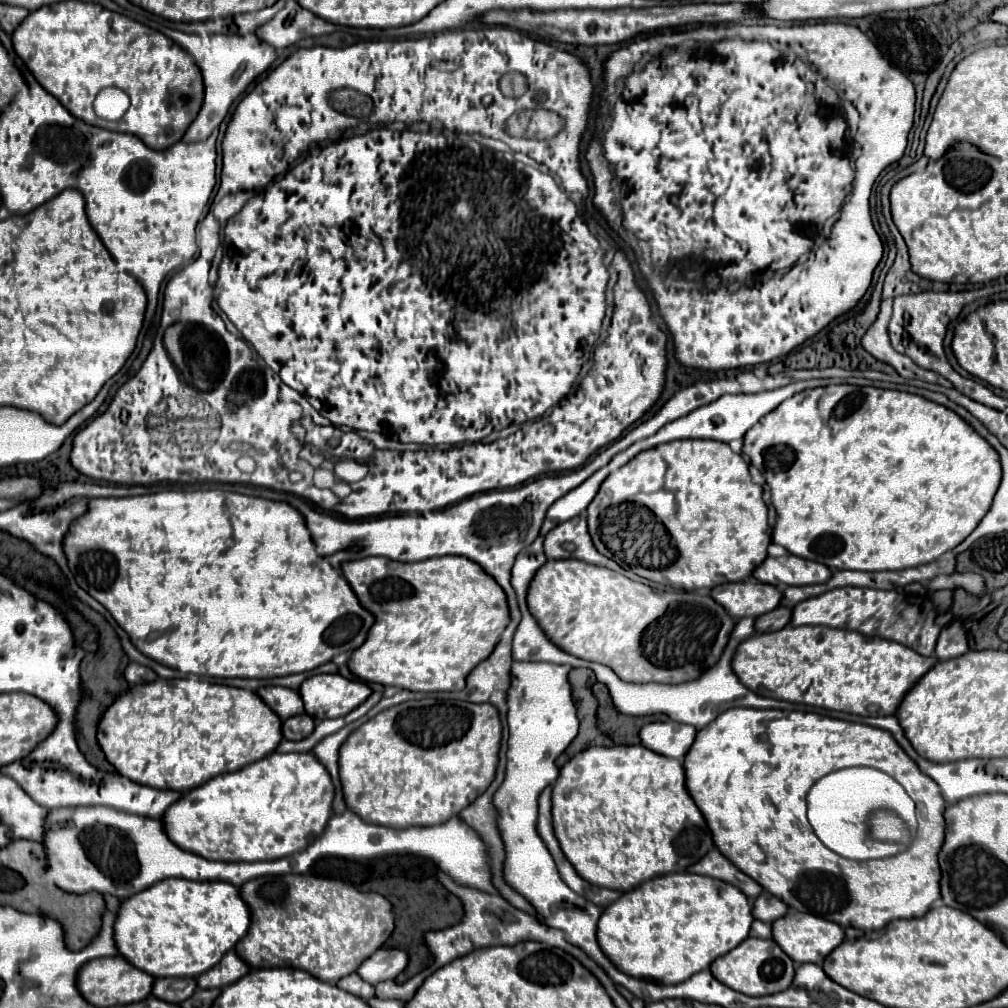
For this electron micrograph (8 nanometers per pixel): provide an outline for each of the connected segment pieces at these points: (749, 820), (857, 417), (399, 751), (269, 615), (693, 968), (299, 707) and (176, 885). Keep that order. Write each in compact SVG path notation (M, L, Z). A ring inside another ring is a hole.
M732 707L728 711L724 711L720 717L716 717L716 721L712 725L706 725L702 731L696 733L696 741L692 745L692 749L688 751L686 759L684 759L684 769L686 769L686 781L688 781L688 791L692 793L692 799L696 801L696 805L700 805L700 811L704 813L706 821L708 821L708 827L712 829L712 839L716 843L716 847L720 849L720 853L724 857L728 857L740 871L744 871L746 875L750 875L754 881L758 881L766 891L770 891L772 895L776 895L778 899L782 899L790 909L796 909L796 911L804 911L804 913L812 913L812 915L818 915L818 917L824 917L828 921L836 921L838 925L842 927L856 927L856 929L880 929L884 927L888 921L892 919L916 919L916 917L922 917L930 905L934 901L940 899L940 865L938 865L938 853L940 853L940 831L942 831L942 843L944 843L944 797L940 793L940 787L936 785L934 779L930 779L928 775L924 775L918 765L902 751L902 747L894 741L892 733L884 731L884 729L876 729L876 727L870 727L870 725L856 725L856 723L850 723L850 721L842 721L842 719L832 719L832 717L824 717L824 715L818 715L818 713L806 713L806 711L780 711L780 709L746 709L746 707ZM846 767L874 767L878 771L884 771L888 773L890 777L894 777L904 789L906 793L912 797L914 803L920 803L924 809L922 809L922 815L920 815L920 821L926 821L930 825L930 831L928 831L928 841L924 841L922 837L922 831L918 831L916 835L910 833L908 825L896 817L892 811L874 811L872 817L868 819L868 833L872 839L876 841L884 841L884 843L902 843L906 845L906 849L898 855L892 855L892 857L886 857L886 859L872 859L872 861L852 861L852 859L844 859L840 857L838 853L830 851L828 847L824 847L820 843L820 839L816 837L812 825L808 823L808 817L806 817L806 795L810 791L810 787L822 779L824 775L832 773L832 771L838 771L838 769L846 769Z
M828 385L818 389L806 389L804 393L798 393L796 397L784 401L784 405L778 405L772 413L768 413L768 417L764 417L764 421L760 421L760 425L754 425L744 435L744 453L752 457L754 467L764 471L766 483L770 485L772 491L772 505L778 513L772 541L782 545L796 557L820 561L822 565L836 569L856 569L856 571L886 571L886 569L896 571L896 569L918 567L930 563L930 559L938 559L944 551L954 549L972 533L972 529L976 529L976 525L988 513L1002 477L998 453L992 449L992 445L984 443L984 437L976 435L976 429L972 425L966 425L966 421L960 415L956 415L952 409L928 401L920 395L912 395L898 389L878 389L878 387Z
M434 697L394 705L352 731L348 741L340 747L340 779L346 805L376 825L398 829L440 825L456 817L490 787L496 777L500 743L502 723L494 705Z
M162 491L120 499L98 497L92 499L88 507L88 513L74 521L68 535L64 537L66 559L70 571L76 577L76 583L110 611L110 615L130 635L130 641L140 653L166 667L178 669L184 675L264 679L310 671L332 661L340 653L356 651L366 641L368 629L374 625L374 615L360 605L344 575L334 569L326 557L316 553L316 545L312 543L310 531L304 523L304 515L284 501L270 501L228 491Z
M670 873L642 883L608 905L600 917L598 941L620 971L644 981L674 985L738 947L752 923L752 903L738 887L706 875Z
M262 687L258 695L282 717L288 719L292 715L304 713L304 701L296 689L288 687Z
M164 879L122 903L116 947L134 967L154 977L198 977L236 947L250 921L252 911L232 883Z

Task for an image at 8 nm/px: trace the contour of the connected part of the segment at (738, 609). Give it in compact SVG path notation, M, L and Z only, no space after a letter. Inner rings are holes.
M752 576L742 582L714 587L712 597L716 603L724 605L724 609L728 609L734 619L758 617L776 609L782 601L782 593L778 587L761 583Z

